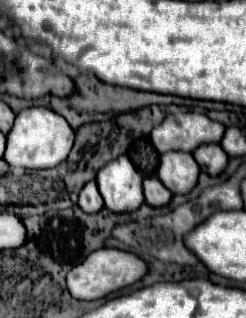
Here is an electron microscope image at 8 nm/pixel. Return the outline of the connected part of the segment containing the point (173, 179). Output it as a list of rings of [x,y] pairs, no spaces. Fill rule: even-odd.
[[[168,151],[162,153],[156,175],[166,183],[172,193],[188,193],[198,181],[200,167],[194,161],[192,153]]]

